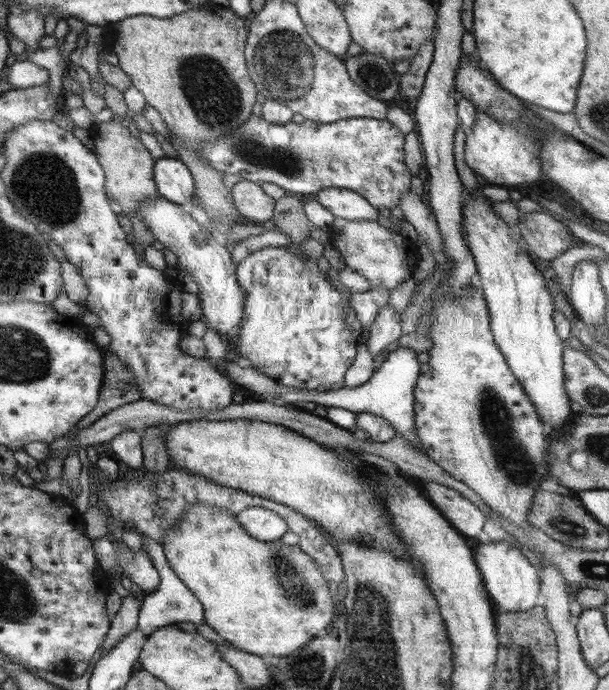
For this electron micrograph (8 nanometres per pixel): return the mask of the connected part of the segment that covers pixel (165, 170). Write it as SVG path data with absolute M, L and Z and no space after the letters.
M168 156L156 159L153 177L161 198L178 205L192 201L195 178L180 159L174 160Z

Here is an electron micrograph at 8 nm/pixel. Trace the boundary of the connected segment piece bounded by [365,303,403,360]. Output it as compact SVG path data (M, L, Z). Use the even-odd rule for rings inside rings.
M387 303L380 309L376 320L370 325L370 338L365 345L377 360L381 359L386 349L394 348L403 336L400 322L400 314Z

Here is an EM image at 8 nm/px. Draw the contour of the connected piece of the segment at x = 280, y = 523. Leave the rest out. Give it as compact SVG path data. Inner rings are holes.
M250 506L237 514L238 522L242 528L246 528L249 536L262 542L274 542L281 540L288 532L289 524L280 514L262 508L262 506Z

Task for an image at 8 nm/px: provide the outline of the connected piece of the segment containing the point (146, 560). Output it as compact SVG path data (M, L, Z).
M110 536L94 541L94 545L101 561L102 569L130 579L136 586L140 586L144 594L150 594L158 590L158 570L154 568L154 564L152 564L150 556L146 554L144 546L133 552L124 541L113 540Z

